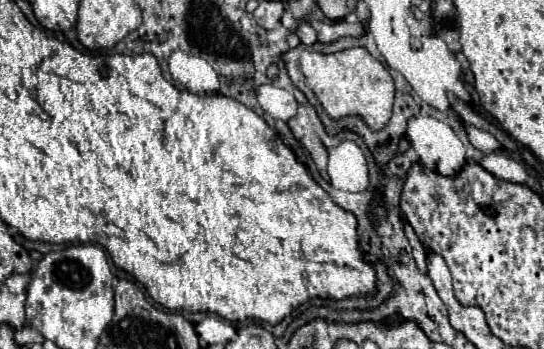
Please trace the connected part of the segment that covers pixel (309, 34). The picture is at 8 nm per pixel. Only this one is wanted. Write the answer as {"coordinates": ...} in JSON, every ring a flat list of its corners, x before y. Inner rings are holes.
{"coordinates":[[306,21,300,23,300,27,296,29,296,35,300,37,300,41,302,41,304,45,312,45,312,43,316,43,316,31,314,31,312,25,306,23]]}

